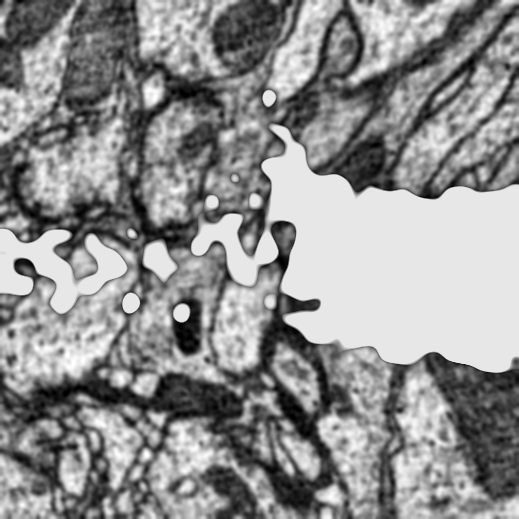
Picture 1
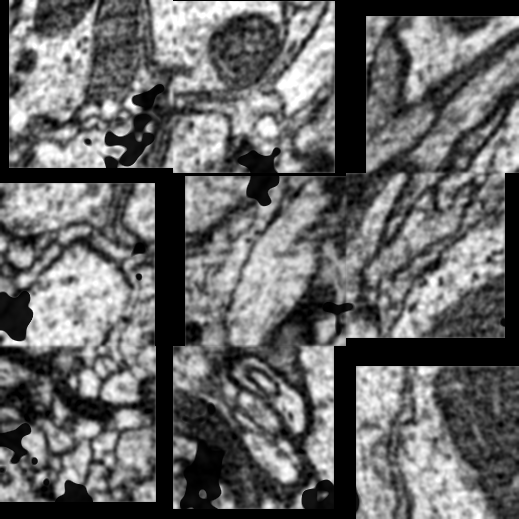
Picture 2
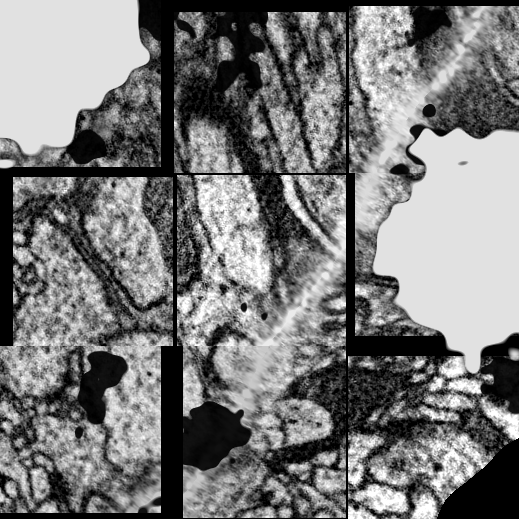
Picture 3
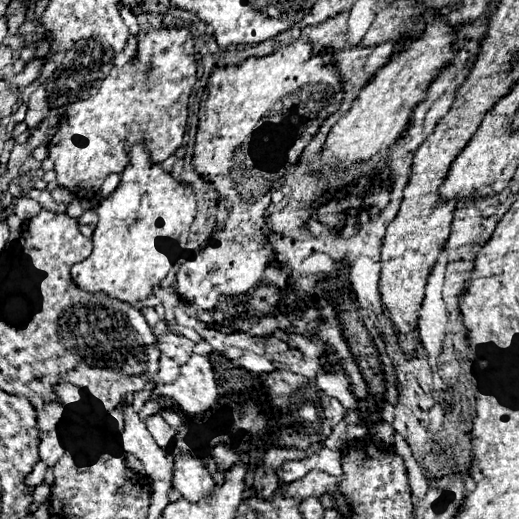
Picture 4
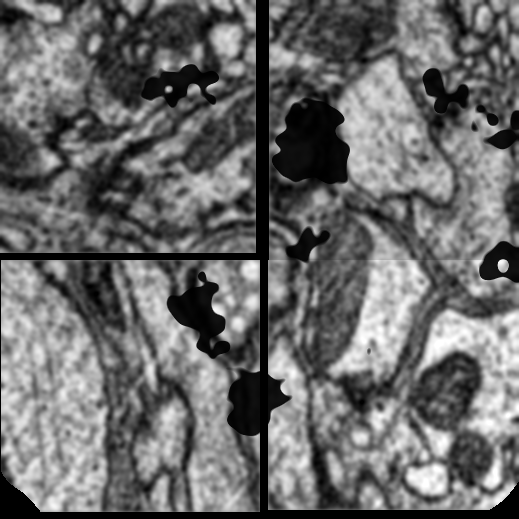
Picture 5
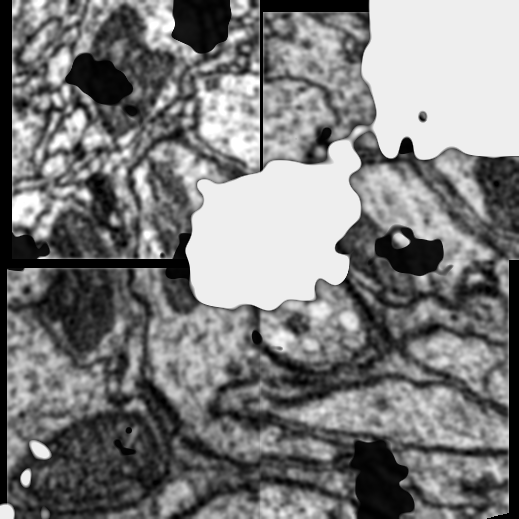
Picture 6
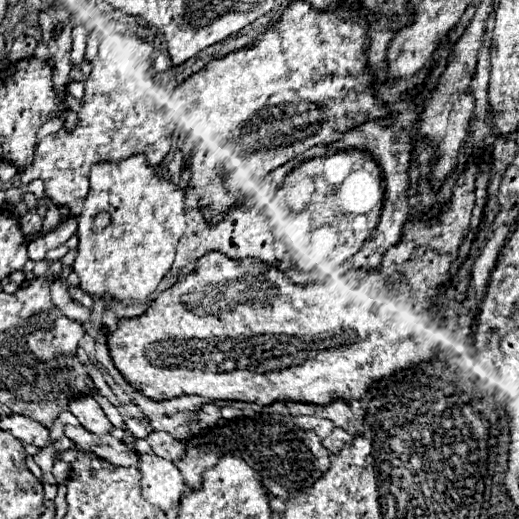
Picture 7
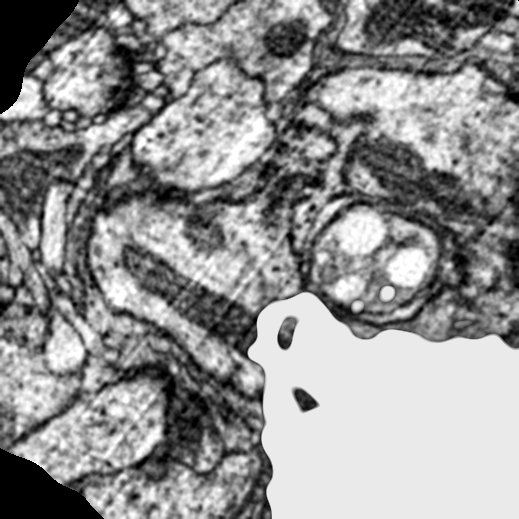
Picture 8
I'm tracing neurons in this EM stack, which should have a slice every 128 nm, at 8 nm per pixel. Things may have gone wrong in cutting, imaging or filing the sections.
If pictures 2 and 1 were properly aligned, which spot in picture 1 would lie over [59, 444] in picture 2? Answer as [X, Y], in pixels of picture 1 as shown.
[94, 451]

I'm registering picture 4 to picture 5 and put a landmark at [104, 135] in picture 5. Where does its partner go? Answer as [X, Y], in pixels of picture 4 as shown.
[349, 395]

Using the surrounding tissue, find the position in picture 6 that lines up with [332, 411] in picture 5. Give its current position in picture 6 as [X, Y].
[452, 297]

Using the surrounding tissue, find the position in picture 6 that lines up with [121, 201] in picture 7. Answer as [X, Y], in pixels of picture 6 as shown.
[295, 116]

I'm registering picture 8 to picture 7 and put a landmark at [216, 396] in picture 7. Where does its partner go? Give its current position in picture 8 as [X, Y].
[167, 329]

